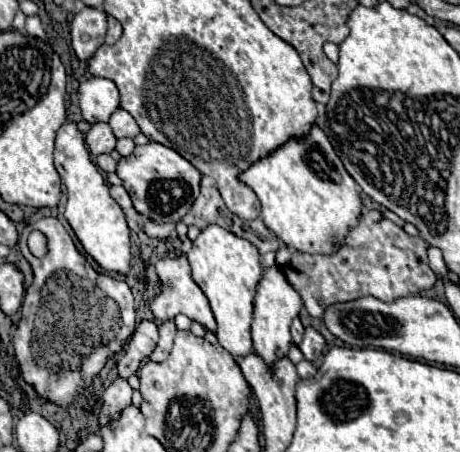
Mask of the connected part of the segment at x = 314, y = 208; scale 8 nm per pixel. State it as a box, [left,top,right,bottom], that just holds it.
[241,125,363,253]

